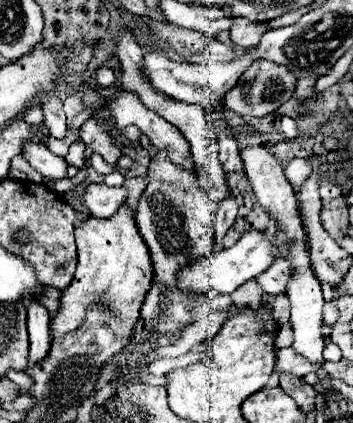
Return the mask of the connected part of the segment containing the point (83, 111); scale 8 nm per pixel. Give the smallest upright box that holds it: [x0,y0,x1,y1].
[64,97,90,129]

